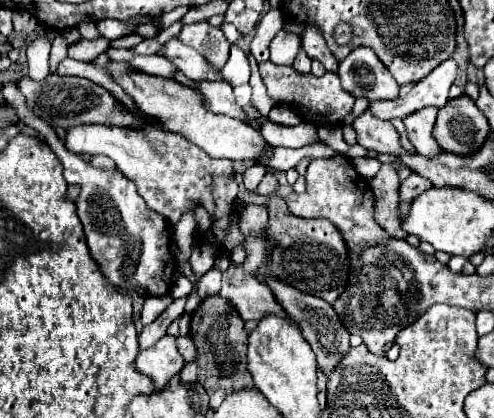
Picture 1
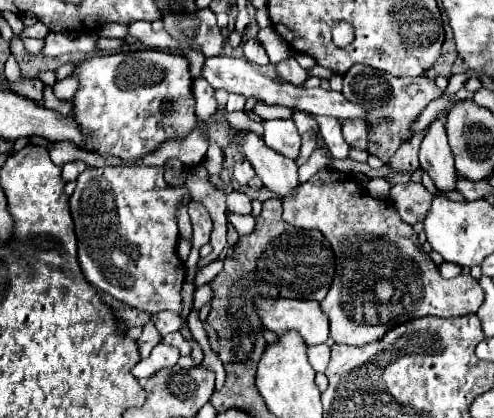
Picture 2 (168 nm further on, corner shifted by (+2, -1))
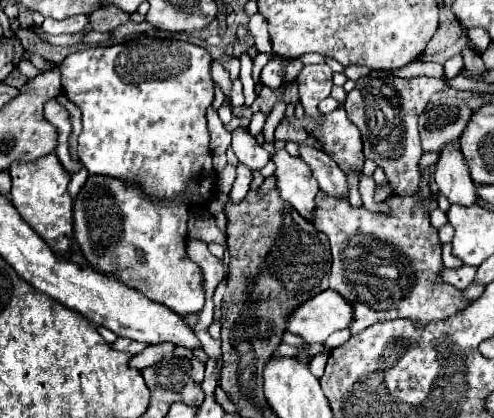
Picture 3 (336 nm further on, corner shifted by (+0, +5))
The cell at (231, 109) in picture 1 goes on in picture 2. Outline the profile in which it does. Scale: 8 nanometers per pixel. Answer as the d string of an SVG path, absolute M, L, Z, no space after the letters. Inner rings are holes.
M274 119L274 121L262 121L264 127L264 143L272 147L274 151L296 159L300 151L300 133L292 119Z

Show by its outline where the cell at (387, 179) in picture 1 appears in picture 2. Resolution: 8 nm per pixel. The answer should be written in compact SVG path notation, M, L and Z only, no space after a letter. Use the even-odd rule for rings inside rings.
M424 131L416 133L412 139L404 141L398 151L390 157L388 167L396 173L410 173L418 167L418 149L420 149L420 139L422 139Z

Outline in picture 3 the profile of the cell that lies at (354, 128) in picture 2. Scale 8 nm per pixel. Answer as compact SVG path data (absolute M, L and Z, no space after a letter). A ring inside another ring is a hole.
M343 107L341 109L334 109L328 115L322 115L318 121L310 121L310 117L304 119L296 119L290 117L290 121L286 121L286 117L278 123L276 127L276 139L280 141L294 141L298 145L310 145L318 151L326 151L344 173L358 173L362 175L362 165L364 165L364 155L362 155L362 137L358 127L346 117L346 111Z

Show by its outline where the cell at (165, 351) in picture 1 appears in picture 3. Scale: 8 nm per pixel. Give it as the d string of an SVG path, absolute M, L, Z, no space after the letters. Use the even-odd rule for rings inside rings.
M162 343L162 345L148 345L144 351L140 351L140 353L136 353L136 355L132 355L132 359L130 359L130 367L134 367L134 369L138 369L138 371L142 371L142 369L146 369L146 367L150 367L150 365L154 365L154 363L158 363L164 355L168 355L168 353L172 353L174 351L174 345L172 343Z

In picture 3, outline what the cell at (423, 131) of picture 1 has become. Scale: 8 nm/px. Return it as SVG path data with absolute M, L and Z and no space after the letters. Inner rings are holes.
M446 145L440 151L440 159L434 167L434 179L438 183L440 193L458 205L474 205L476 203L476 185L468 173L466 161L454 145Z

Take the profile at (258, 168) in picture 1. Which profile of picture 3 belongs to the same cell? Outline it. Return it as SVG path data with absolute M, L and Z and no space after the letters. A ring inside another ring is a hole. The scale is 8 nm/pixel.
M238 127L232 131L232 149L238 157L240 163L244 163L246 167L254 169L262 169L268 161L270 155L262 149L262 145L256 141L256 137L250 135L248 127Z

